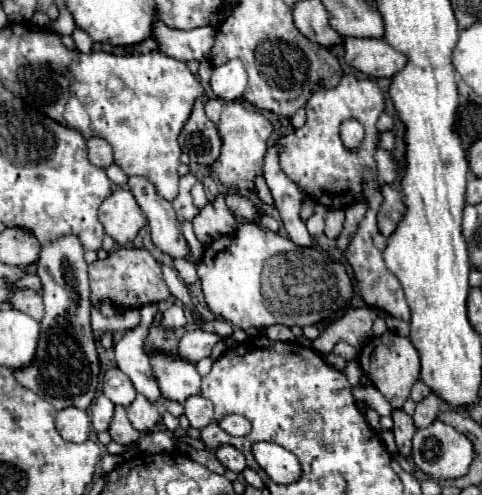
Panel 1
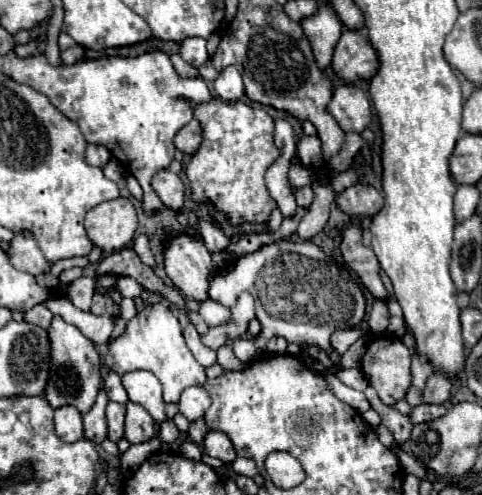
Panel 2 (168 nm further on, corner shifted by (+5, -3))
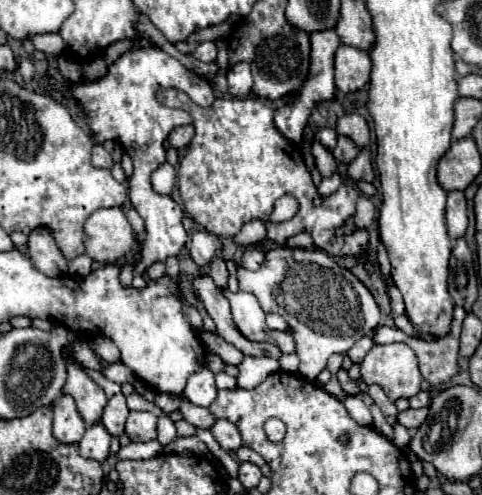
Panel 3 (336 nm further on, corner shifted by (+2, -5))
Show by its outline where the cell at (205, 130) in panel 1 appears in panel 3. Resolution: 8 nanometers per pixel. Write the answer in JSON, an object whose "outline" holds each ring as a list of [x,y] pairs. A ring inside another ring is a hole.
{"outline":[[[186,124],[186,126],[178,126],[170,132],[168,136],[168,142],[174,146],[174,148],[186,148],[194,138],[194,126],[192,124]]]}

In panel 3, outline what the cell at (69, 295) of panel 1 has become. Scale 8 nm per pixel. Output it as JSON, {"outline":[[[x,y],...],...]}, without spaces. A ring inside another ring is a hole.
{"outline":[[[66,346],[62,354],[68,370],[68,380],[62,388],[62,394],[70,394],[76,400],[78,412],[84,418],[86,426],[92,426],[100,420],[102,410],[106,406],[104,390],[90,378],[90,374],[82,368],[82,364],[74,360],[74,350],[70,346]]]}

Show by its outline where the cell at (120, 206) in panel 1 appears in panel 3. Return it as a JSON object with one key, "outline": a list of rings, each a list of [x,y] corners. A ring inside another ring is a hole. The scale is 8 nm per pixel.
{"outline":[[[122,208],[96,210],[84,224],[86,254],[94,262],[116,262],[132,252],[136,236]]]}

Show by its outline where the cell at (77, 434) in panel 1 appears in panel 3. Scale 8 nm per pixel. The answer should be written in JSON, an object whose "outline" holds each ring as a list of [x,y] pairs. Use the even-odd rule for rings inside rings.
{"outline":[[[60,396],[54,404],[54,438],[64,444],[76,444],[86,430],[82,416],[76,410],[72,396]]]}

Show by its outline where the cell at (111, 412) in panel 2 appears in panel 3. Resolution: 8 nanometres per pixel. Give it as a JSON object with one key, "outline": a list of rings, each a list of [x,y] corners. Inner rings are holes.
{"outline":[[[116,394],[108,400],[104,414],[102,414],[102,424],[104,428],[112,434],[112,436],[120,436],[124,434],[124,424],[128,418],[128,406],[126,406],[126,398],[124,394]]]}

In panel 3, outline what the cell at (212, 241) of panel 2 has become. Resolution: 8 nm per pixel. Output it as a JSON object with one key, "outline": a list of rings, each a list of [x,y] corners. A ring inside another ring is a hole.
{"outline":[[[214,258],[214,260],[212,260],[212,264],[210,264],[210,276],[212,276],[212,280],[214,280],[220,288],[226,288],[228,270],[226,270],[224,258]]]}

